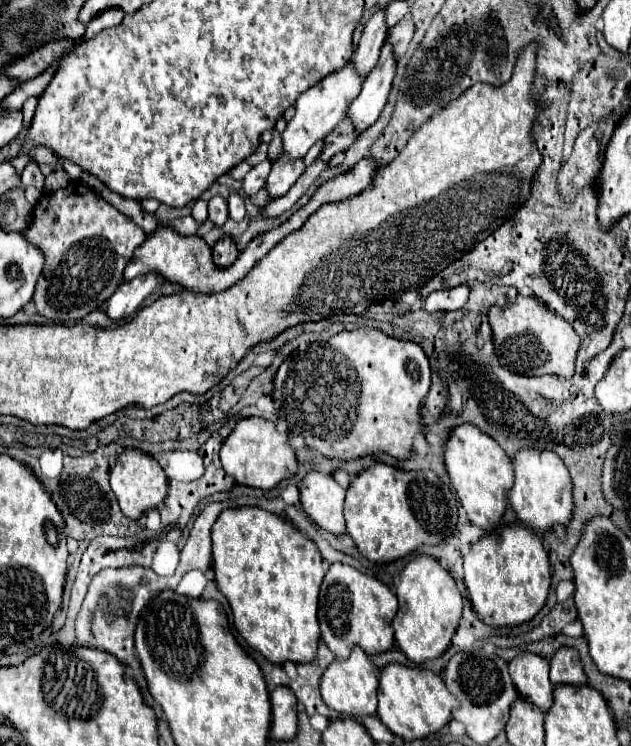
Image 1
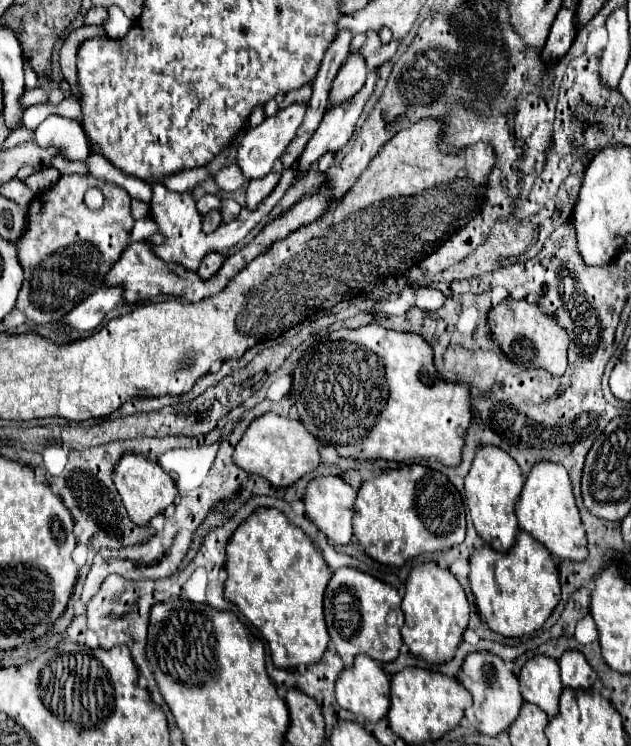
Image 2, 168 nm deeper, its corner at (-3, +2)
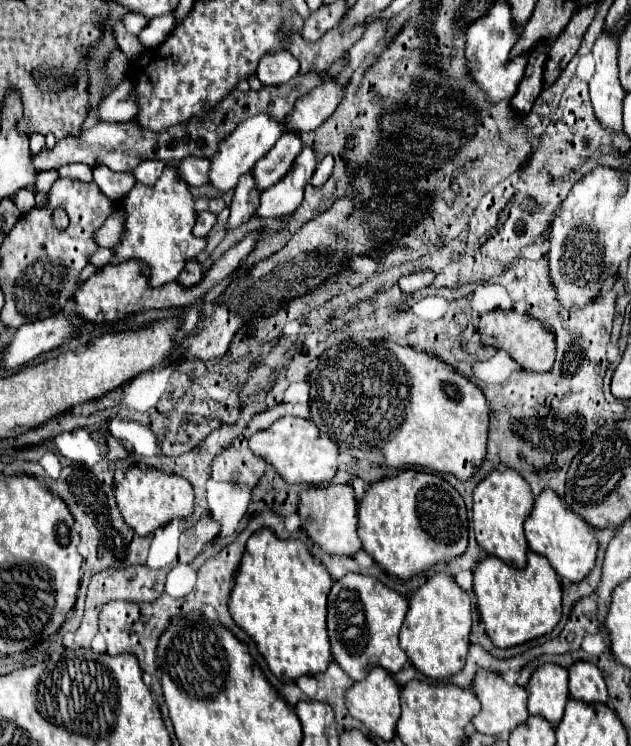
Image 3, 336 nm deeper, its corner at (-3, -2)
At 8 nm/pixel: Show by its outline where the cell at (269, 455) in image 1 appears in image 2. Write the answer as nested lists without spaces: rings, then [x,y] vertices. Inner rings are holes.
[[[264,414],[256,418],[246,434],[242,436],[240,444],[234,450],[234,460],[240,468],[252,474],[260,474],[270,480],[274,486],[292,486],[304,474],[312,472],[320,464],[320,442],[318,438],[304,428],[300,420],[288,420],[286,416],[278,414]]]

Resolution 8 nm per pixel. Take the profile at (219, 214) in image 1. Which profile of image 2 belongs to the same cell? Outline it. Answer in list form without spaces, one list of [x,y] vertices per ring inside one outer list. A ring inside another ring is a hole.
[[[212,210],[208,212],[204,218],[202,218],[202,232],[204,234],[212,234],[222,222],[222,216],[220,216],[220,210]]]

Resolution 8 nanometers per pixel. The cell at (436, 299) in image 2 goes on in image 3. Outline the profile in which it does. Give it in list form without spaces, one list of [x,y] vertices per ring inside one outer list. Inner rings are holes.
[[[426,270],[426,272],[416,272],[416,274],[402,276],[402,278],[398,280],[398,286],[400,286],[402,294],[412,296],[412,294],[416,294],[418,290],[422,290],[422,288],[430,286],[430,284],[432,284],[432,280],[434,280],[434,274],[432,274],[430,270]]]

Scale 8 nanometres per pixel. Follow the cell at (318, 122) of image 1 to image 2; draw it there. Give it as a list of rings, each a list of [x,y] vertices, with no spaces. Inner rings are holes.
[[[306,104],[304,106],[288,106],[288,108],[282,108],[274,116],[264,118],[262,124],[258,124],[254,128],[248,128],[236,140],[236,146],[234,146],[236,148],[236,164],[238,164],[238,168],[240,168],[240,172],[242,172],[242,176],[246,180],[262,178],[262,176],[266,176],[272,170],[274,162],[280,160],[280,152],[284,152],[284,148],[288,146],[288,142],[296,134],[298,126],[302,124],[304,112],[306,112]]]

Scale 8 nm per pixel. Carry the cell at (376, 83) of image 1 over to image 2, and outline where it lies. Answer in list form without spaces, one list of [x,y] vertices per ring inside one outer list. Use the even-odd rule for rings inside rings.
[[[370,70],[364,88],[354,98],[326,110],[324,120],[320,122],[318,130],[312,134],[304,152],[298,158],[300,178],[304,178],[306,172],[312,168],[312,164],[316,164],[326,152],[336,152],[350,140],[354,126],[362,114],[362,108],[374,90],[374,82],[376,82],[376,70]]]

